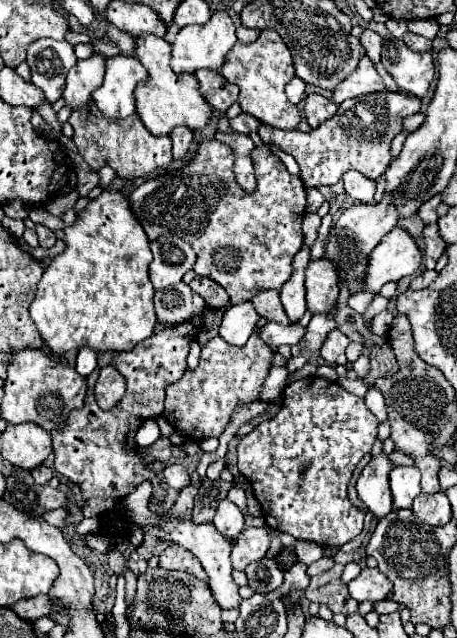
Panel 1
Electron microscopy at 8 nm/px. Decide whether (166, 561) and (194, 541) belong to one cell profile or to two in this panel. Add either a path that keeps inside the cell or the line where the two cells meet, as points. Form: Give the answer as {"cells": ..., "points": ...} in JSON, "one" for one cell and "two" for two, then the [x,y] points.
{"cells":"two","points":[[175,544],[189,550],[190,554],[193,554],[193,557],[198,559],[198,562],[202,565],[202,570],[205,570],[209,580]]}

